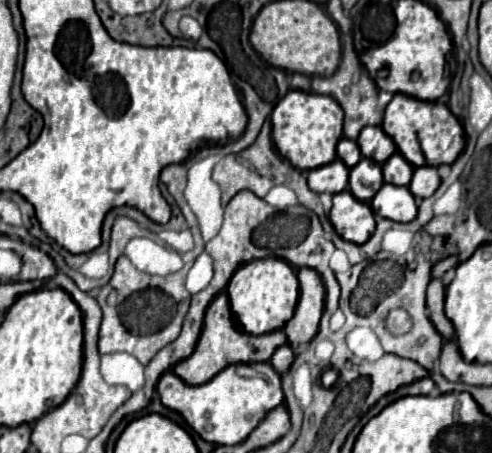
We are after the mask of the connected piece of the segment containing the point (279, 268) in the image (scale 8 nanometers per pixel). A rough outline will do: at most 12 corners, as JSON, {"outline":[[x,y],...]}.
{"outline":[[280,258],[242,264],[226,288],[248,334],[280,330],[298,278]]}

